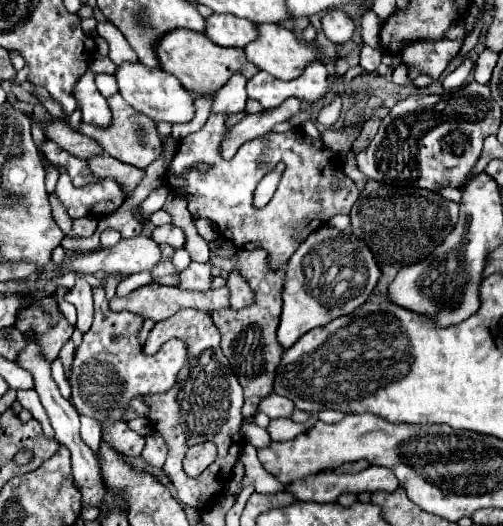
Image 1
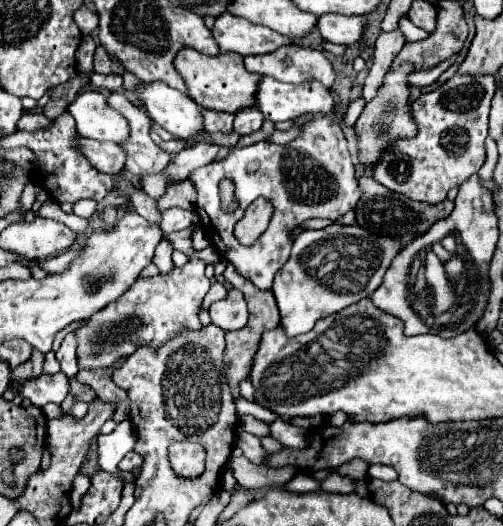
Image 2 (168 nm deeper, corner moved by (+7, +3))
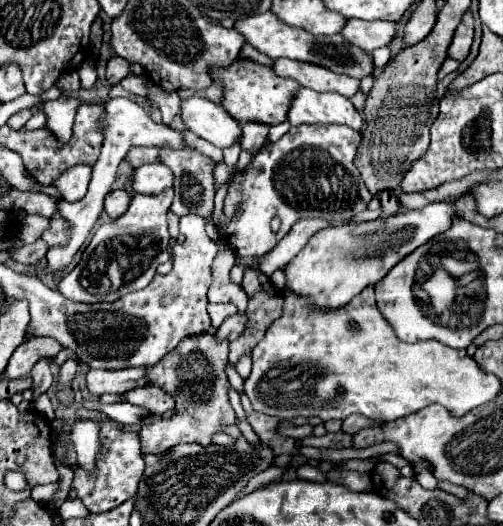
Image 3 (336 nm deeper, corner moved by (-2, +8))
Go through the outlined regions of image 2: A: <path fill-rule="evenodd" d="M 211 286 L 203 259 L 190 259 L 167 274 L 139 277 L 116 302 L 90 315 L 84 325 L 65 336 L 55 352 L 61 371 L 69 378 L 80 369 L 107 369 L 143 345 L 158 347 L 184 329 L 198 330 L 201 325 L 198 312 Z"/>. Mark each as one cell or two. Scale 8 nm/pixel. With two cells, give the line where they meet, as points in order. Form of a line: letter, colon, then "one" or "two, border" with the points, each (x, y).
A: two, border (75, 331), (75, 354), (79, 369)

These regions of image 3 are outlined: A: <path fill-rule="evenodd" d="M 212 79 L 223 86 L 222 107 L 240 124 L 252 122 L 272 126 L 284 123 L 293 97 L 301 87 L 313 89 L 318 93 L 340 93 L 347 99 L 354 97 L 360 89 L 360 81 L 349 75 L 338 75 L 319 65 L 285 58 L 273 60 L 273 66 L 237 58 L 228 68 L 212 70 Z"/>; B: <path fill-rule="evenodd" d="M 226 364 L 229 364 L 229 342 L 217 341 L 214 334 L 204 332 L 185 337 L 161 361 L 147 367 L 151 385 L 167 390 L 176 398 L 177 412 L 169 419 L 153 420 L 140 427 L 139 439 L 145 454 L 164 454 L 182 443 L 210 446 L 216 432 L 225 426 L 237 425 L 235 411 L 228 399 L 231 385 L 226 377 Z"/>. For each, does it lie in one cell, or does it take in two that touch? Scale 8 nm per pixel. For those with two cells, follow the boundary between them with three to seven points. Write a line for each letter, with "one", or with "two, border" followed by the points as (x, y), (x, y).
A: two, border (271, 66), (278, 75), (293, 79), (301, 86)
B: one

